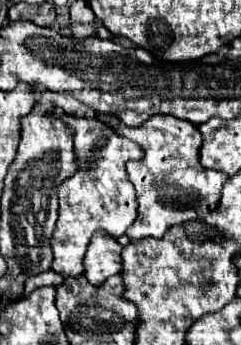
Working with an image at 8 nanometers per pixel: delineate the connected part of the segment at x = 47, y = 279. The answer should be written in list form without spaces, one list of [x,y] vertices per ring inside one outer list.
[[[47,270],[47,272],[41,272],[41,274],[37,274],[37,276],[31,276],[31,278],[27,278],[27,282],[25,282],[25,292],[21,294],[23,298],[25,296],[29,296],[35,288],[39,288],[39,286],[59,286],[63,282],[63,276],[59,276],[57,272],[51,272],[51,270]]]

